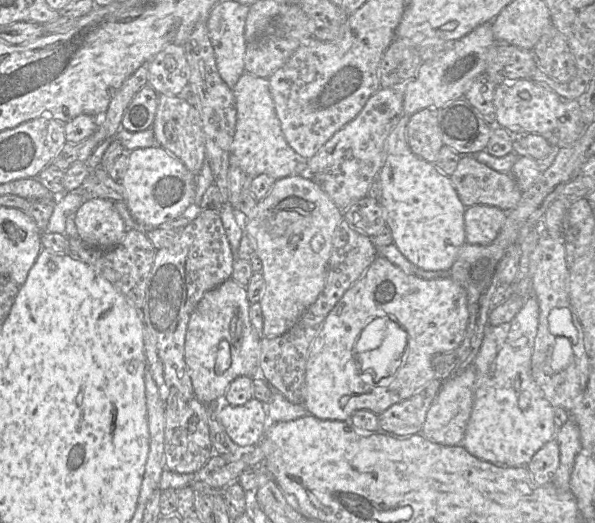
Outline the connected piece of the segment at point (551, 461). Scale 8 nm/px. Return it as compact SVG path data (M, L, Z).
M554 438L533 455L527 467L536 484L547 485L553 483L559 463L560 450L558 442Z

